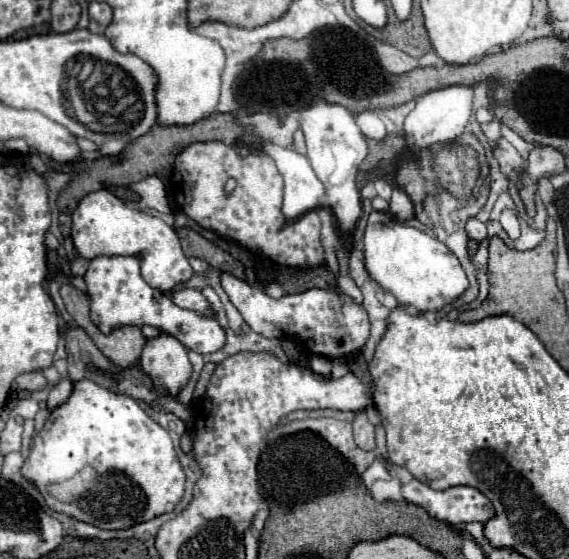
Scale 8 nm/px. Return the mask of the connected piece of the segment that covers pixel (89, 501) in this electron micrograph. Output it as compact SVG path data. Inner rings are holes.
M86 378L76 382L68 400L50 412L44 428L36 434L32 452L22 466L22 474L32 480L42 494L46 494L46 504L52 510L66 512L72 518L106 530L130 528L164 512L172 512L184 494L186 482L168 432L156 424L128 394L112 392ZM122 478L130 480L130 484L124 484Z

